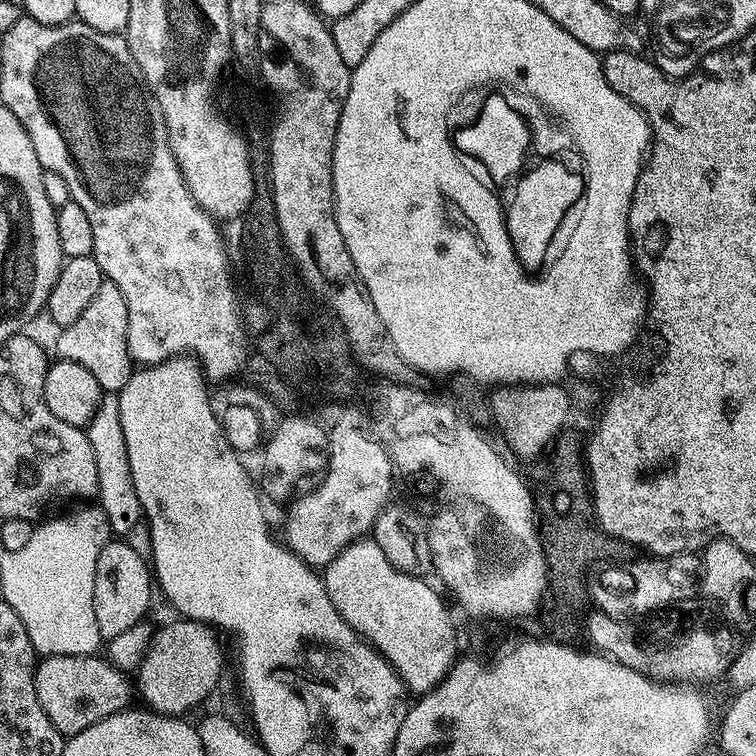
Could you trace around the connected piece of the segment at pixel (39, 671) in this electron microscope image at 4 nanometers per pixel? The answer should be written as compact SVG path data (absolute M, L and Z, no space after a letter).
M93 654L90 656L45 656L36 665L36 673L34 674L34 690L38 694L38 702L42 702L42 710L46 710L46 718L50 718L50 722L54 722L54 726L60 731L61 736L67 738L78 734L82 730L86 730L86 726L94 726L94 722L102 722L102 718L114 715L115 712L123 712L129 707L128 704L128 688L130 692L130 680L120 669L113 667L108 663L103 655Z

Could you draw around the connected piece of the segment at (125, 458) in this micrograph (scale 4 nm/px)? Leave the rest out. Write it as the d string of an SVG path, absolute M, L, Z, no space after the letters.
M105 393L87 426L87 434L94 449L94 462L97 463L99 494L97 503L109 522L113 535L125 537L143 519L141 503L137 491L133 488L130 474L129 456L126 454L125 440L122 438L121 415L118 414L118 394Z

